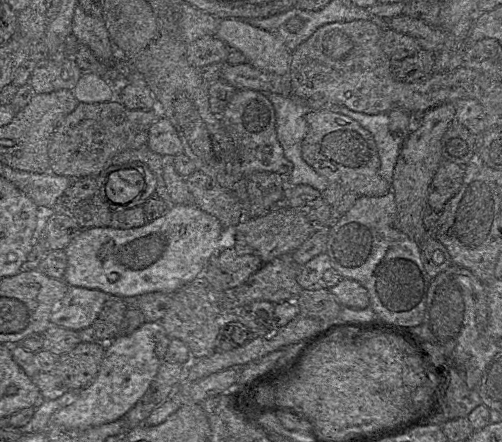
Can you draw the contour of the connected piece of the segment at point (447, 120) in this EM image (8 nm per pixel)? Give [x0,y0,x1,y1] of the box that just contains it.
[391,103,455,243]

